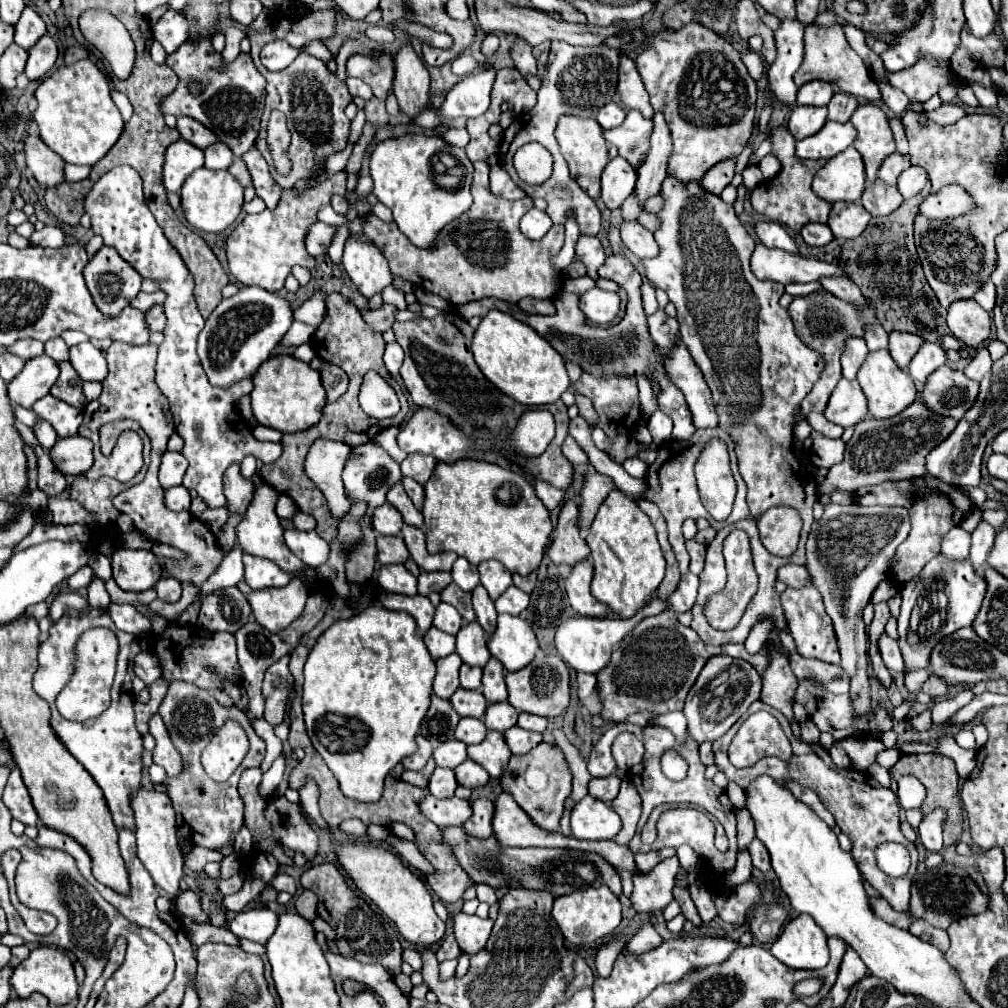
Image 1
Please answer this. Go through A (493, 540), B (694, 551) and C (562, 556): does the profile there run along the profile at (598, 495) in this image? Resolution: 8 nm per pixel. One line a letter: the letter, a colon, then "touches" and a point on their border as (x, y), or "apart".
A: apart
B: apart
C: touches (579, 517)

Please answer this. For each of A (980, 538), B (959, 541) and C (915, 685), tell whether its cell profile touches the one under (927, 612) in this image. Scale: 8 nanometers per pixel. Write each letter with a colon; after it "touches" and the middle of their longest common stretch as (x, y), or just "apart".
A: touches (973, 566)
B: touches (952, 559)
C: touches (917, 668)

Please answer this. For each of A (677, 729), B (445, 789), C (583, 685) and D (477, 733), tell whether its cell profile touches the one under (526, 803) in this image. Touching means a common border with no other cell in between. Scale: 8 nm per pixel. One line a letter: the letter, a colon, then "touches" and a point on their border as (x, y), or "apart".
A: apart
B: apart
C: apart
D: apart

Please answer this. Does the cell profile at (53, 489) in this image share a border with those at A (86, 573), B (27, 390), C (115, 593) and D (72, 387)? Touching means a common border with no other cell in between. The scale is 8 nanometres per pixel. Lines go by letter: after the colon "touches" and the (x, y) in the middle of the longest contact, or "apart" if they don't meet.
A: apart
B: apart
C: apart
D: apart

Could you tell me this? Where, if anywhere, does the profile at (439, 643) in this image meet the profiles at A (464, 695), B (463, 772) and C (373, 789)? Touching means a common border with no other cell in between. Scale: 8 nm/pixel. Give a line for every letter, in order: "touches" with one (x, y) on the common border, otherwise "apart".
A: apart
B: apart
C: touches (427, 648)

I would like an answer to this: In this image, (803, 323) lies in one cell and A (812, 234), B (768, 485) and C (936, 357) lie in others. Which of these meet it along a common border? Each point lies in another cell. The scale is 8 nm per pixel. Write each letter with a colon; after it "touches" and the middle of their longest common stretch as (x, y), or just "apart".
A: apart
B: touches (820, 374)
C: apart

